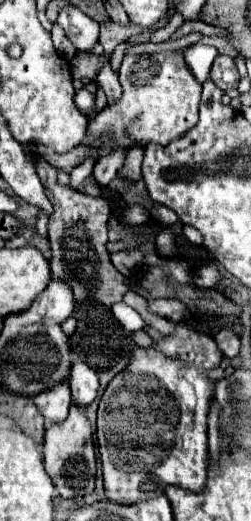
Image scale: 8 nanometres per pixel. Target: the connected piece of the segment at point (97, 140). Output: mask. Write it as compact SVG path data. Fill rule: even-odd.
M164 51L164 53L150 53L150 55L126 55L120 67L120 85L122 85L122 99L114 107L106 107L94 115L88 123L88 135L84 143L76 147L76 151L58 155L36 143L36 151L40 157L46 157L56 169L70 173L76 165L82 163L84 157L90 155L90 145L94 157L100 159L106 151L118 147L132 147L132 145L148 145L148 143L170 143L178 135L186 133L188 127L198 123L198 105L202 85L198 85L196 77L190 73L190 67L184 61L184 51Z

